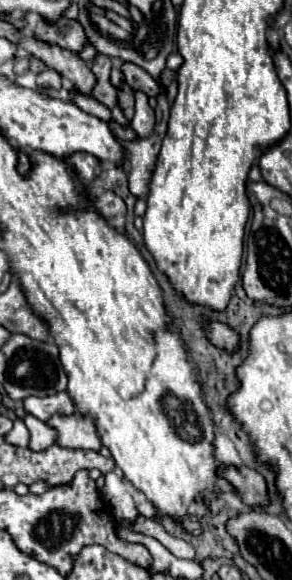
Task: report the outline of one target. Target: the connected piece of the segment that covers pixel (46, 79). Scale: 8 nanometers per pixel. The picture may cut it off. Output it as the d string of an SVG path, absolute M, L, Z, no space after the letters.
M47 70L43 74L37 76L37 88L39 90L61 90L63 88L63 80L57 72Z

